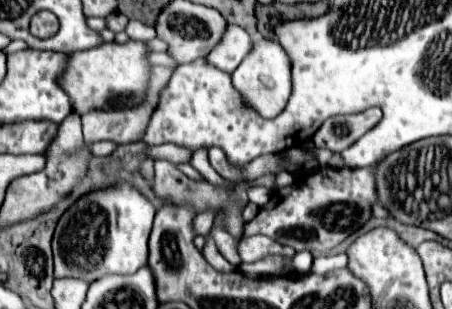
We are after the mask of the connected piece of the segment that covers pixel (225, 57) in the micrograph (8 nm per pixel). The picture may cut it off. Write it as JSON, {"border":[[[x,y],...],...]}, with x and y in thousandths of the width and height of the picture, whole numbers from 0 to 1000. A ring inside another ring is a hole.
{"border":[[[504,78],[496,123],[478,142],[478,155],[456,188],[487,227],[518,233],[527,207],[540,194],[540,181],[553,168],[553,155],[558,155],[558,117],[540,91]]]}

